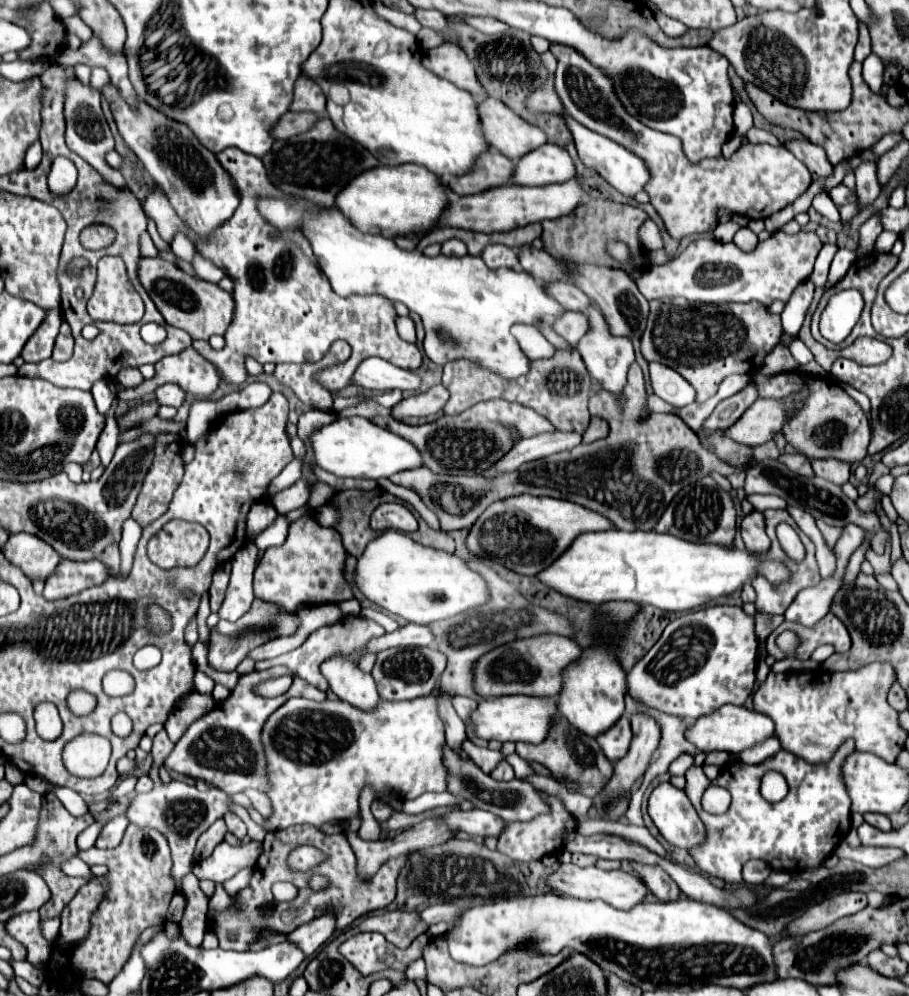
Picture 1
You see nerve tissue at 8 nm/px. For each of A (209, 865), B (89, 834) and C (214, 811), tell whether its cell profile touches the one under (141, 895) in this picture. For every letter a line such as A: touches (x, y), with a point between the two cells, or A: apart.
A: apart
B: touches (86, 849)
C: touches (168, 846)

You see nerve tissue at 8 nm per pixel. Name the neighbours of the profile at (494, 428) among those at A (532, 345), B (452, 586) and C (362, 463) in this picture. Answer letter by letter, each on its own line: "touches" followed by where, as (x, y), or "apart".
A: apart
B: apart
C: touches (401, 437)

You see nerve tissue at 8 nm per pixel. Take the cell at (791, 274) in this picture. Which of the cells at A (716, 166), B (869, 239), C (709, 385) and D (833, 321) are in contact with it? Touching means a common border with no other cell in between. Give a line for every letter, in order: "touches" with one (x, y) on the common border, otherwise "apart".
A: touches (701, 235)
B: apart
C: touches (709, 303)
D: apart

